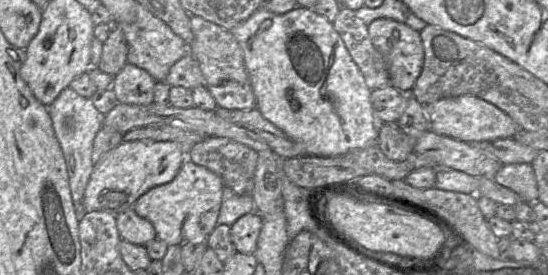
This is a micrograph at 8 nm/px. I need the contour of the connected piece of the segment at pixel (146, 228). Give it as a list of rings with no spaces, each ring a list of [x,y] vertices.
[[[131,207],[116,216],[116,224],[121,239],[132,244],[145,246],[156,238],[152,223],[137,215]]]

